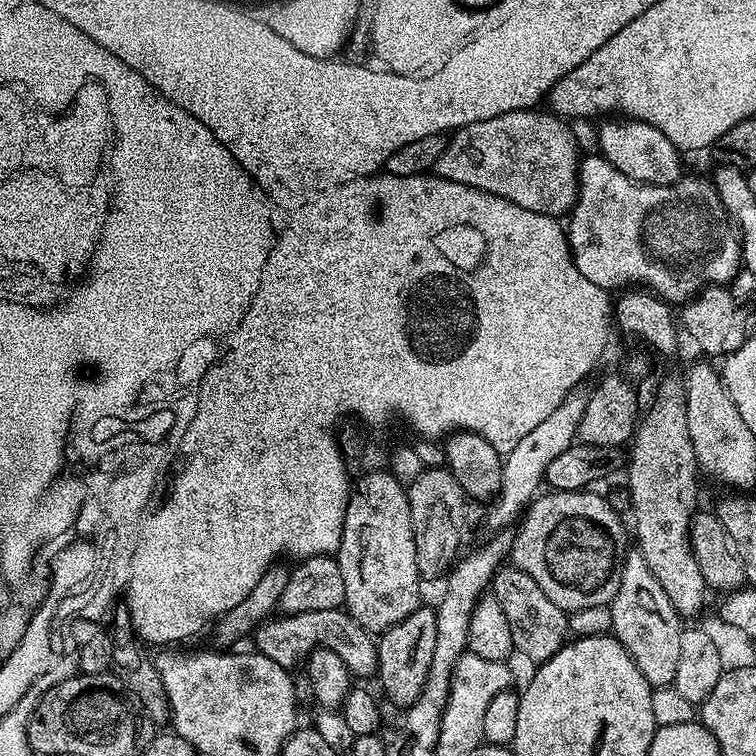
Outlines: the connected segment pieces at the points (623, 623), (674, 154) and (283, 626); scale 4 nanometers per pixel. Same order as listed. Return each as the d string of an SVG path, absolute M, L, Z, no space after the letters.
M638 550L629 551L624 557L618 594L614 594L610 607L611 635L634 658L634 666L642 670L642 678L656 690L674 685L682 643L682 617L674 610L670 598L666 598L666 590L662 590L658 578L650 574L650 566L646 566L646 558Z
M608 118L603 123L599 125L599 155L605 156L614 167L622 170L622 174L637 180L639 184L674 184L680 179L681 153L670 142L670 138L662 134L662 130L631 118Z
M339 608L330 610L310 610L309 613L292 615L276 614L265 620L254 633L255 651L284 669L292 670L296 663L307 661L308 655L318 647L329 648L346 662L353 677L373 675L376 672L378 654L377 641L373 633L358 622L347 611Z

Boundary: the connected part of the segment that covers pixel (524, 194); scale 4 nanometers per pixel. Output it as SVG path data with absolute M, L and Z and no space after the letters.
M540 111L507 112L455 129L438 158L435 175L501 196L538 214L567 217L580 185L582 151L561 117Z

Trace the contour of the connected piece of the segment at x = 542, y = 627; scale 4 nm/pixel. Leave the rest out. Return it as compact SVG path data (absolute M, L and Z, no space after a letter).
M501 566L494 574L490 592L498 598L506 619L510 621L510 635L514 638L519 655L524 655L528 660L543 662L564 647L570 636L567 615L561 608L554 606L546 594L542 594L542 586L538 586L530 574L515 566Z

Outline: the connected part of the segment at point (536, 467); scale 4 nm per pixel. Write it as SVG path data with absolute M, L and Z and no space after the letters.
M574 390L564 399L562 406L554 410L554 414L549 414L541 424L534 426L534 430L530 430L530 434L526 434L526 438L522 438L522 442L518 442L518 446L514 446L514 450L503 457L500 493L487 505L486 524L492 530L509 527L513 523L511 520L515 521L527 509L545 483L546 466L550 466L550 462L554 462L554 458L558 458L562 450L577 443L578 422L582 422L582 410L586 410L587 401L587 391Z

